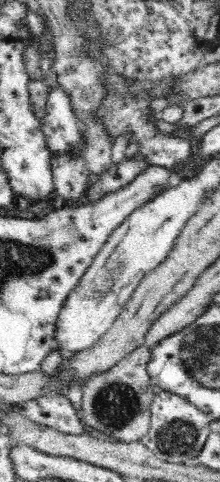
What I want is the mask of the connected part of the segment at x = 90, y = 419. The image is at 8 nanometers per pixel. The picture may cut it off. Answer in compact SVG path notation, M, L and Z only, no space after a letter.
M144 345L120 360L112 369L91 377L82 388L84 424L90 432L102 437L114 436L117 441L140 441L150 429L151 405L156 395L147 365L152 352Z

